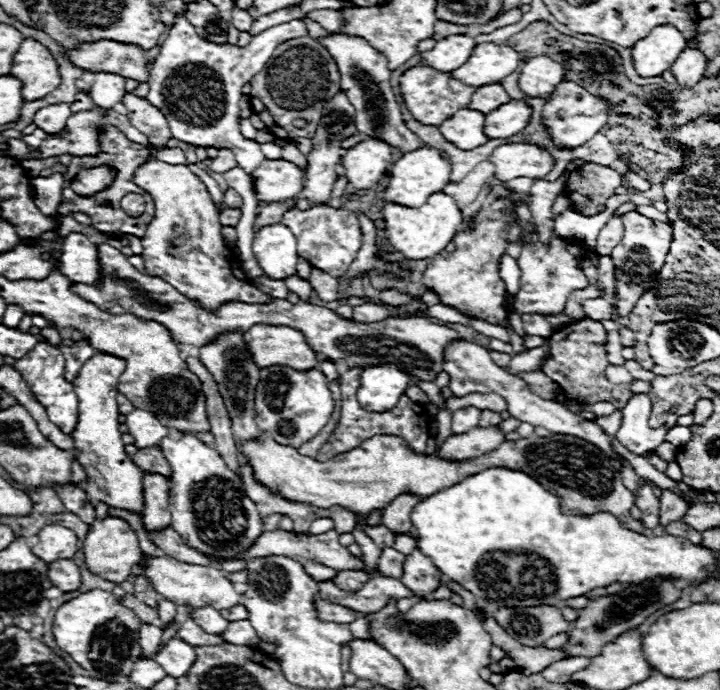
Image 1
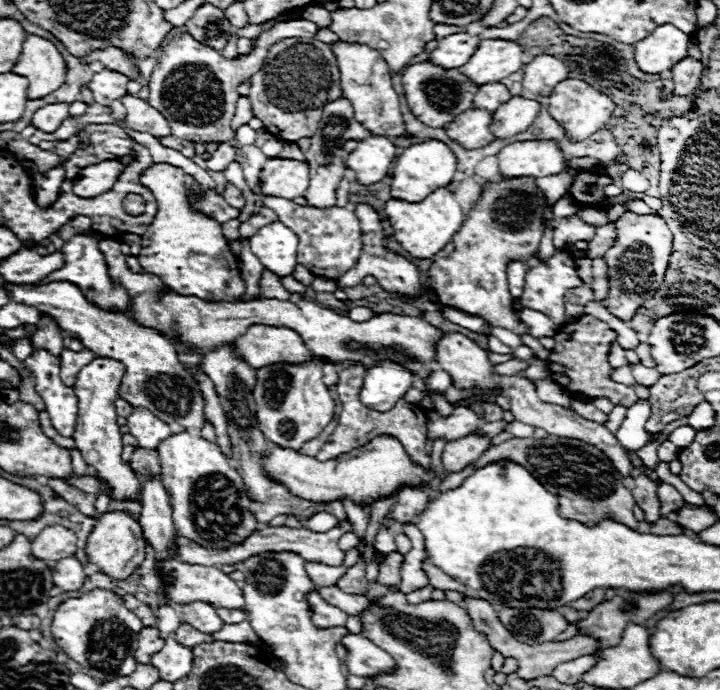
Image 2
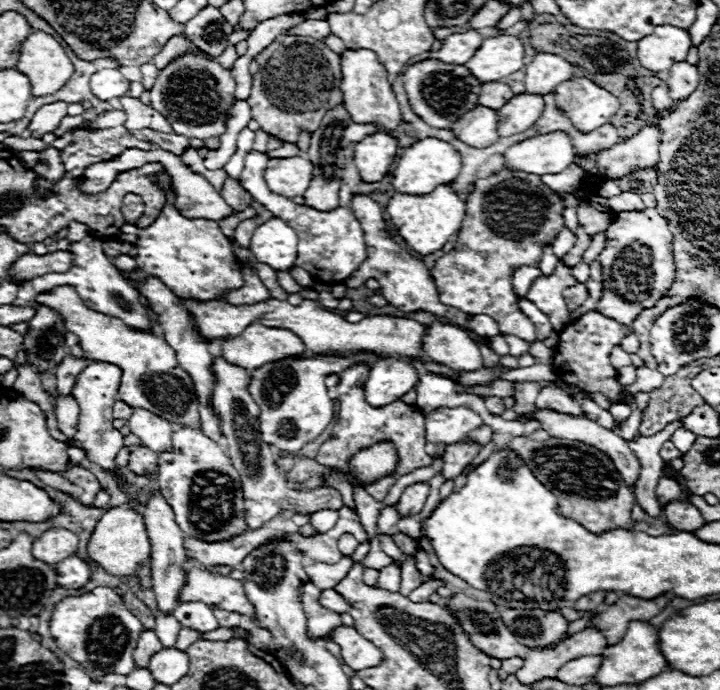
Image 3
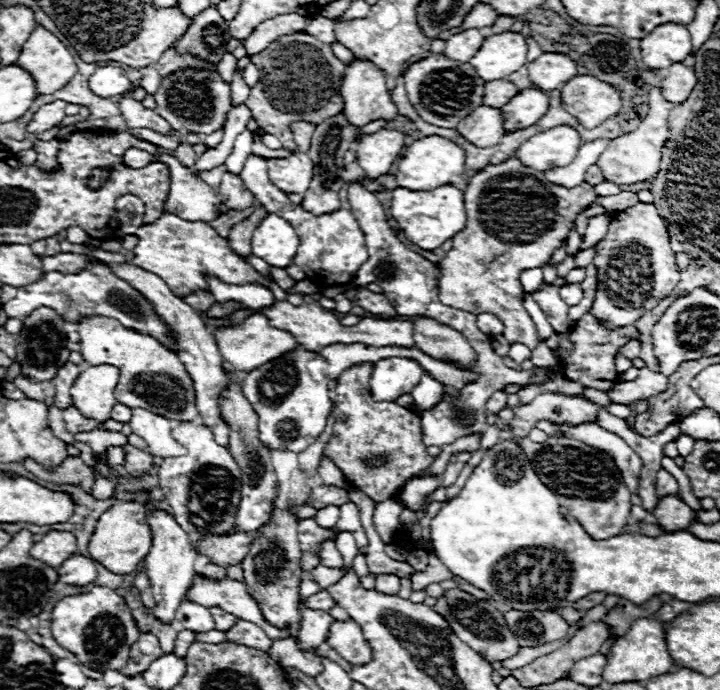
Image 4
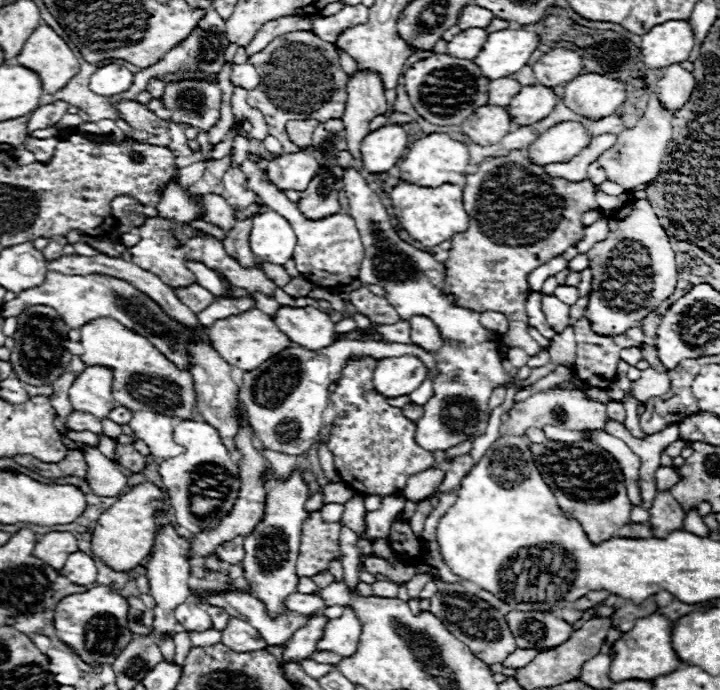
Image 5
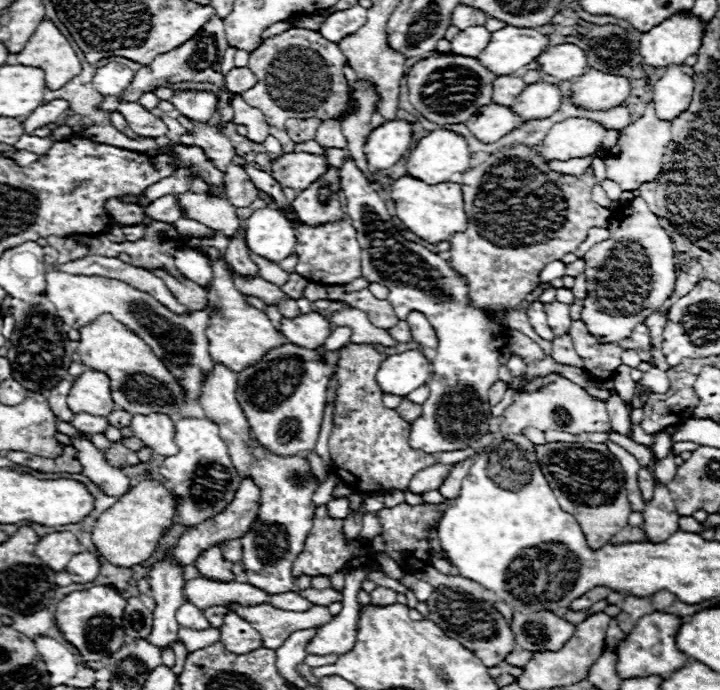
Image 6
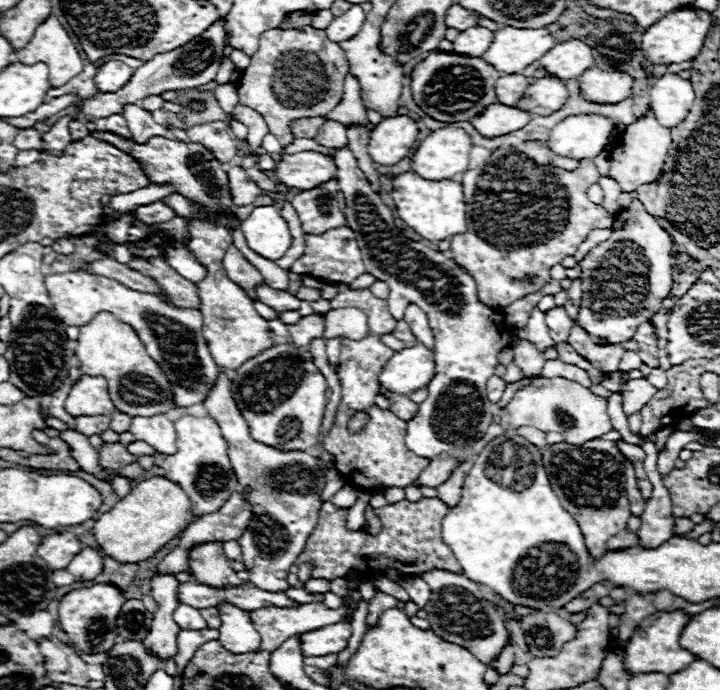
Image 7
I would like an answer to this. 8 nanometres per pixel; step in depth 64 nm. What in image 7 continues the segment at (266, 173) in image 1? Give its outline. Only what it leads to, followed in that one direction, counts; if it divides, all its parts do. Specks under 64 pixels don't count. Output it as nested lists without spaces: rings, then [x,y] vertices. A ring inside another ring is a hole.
[[[296,152],[282,156],[276,166],[276,176],[282,184],[298,190],[310,190],[332,180],[336,174],[336,164],[330,156],[320,152]]]

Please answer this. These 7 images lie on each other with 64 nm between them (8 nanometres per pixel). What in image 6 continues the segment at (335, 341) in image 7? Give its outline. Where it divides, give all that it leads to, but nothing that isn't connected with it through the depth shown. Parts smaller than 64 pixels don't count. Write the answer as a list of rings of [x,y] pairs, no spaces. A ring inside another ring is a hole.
[[[338,328],[338,330],[334,330],[334,332],[328,336],[328,342],[324,342],[324,348],[326,348],[328,352],[336,352],[336,350],[340,350],[348,340],[350,340],[350,330],[348,330],[348,328]]]

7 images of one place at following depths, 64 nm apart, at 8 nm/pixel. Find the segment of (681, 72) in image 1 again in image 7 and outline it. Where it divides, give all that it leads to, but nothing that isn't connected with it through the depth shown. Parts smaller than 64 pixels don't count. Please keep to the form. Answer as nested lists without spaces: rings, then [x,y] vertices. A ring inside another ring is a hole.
[[[664,74],[650,90],[650,108],[662,126],[678,126],[694,104],[694,90],[688,80]]]

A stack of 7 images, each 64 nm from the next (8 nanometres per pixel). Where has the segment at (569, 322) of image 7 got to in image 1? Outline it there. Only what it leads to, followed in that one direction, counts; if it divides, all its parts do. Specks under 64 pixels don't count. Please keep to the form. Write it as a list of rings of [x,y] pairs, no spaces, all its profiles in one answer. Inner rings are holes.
[[[538,234],[532,236],[528,242],[524,242],[518,256],[522,278],[520,278],[520,292],[514,296],[512,308],[518,312],[538,312],[544,316],[562,314],[568,294],[572,290],[580,290],[588,286],[588,280],[580,270],[580,262],[584,260],[584,254],[586,250],[582,246],[572,244],[568,240],[560,240],[552,236],[550,244],[544,246],[538,240]]]

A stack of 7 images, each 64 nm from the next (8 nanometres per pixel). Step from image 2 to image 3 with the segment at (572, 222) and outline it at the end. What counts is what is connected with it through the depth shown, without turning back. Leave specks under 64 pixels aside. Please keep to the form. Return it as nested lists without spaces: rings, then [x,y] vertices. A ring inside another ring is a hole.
[[[564,228],[564,230],[560,232],[560,236],[554,240],[552,250],[554,250],[554,254],[562,260],[562,258],[568,254],[568,250],[574,246],[574,242],[576,242],[576,236],[572,236],[572,232],[570,232],[568,228]]]

